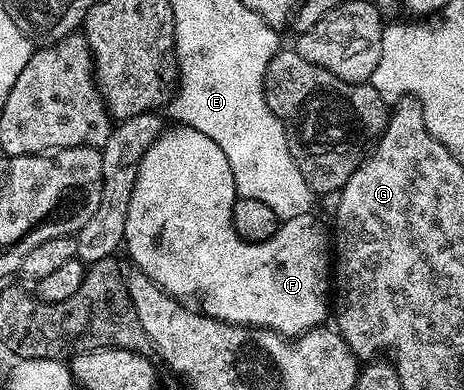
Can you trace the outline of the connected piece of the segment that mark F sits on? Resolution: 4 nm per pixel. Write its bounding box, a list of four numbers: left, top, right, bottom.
[124,123,332,339]

